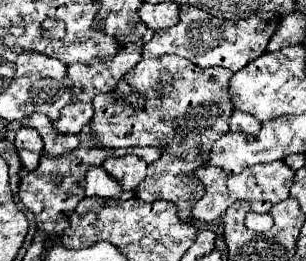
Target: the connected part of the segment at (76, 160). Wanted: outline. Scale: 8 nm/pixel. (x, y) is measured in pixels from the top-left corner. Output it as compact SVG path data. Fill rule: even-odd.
M84 126L84 130L80 132L80 144L78 144L76 150L66 152L66 154L62 154L58 158L50 156L50 154L44 154L42 160L40 160L40 166L36 170L28 172L28 176L24 176L22 182L20 182L20 188L18 188L20 200L34 214L38 228L42 232L50 232L50 234L44 234L46 238L60 238L62 232L68 228L68 218L70 218L72 210L84 198L84 186L86 186L84 176L86 176L86 172L88 172L90 166L100 166L104 162L104 158L110 156L110 154L124 156L124 154L130 152L130 154L140 156L148 164L152 164L154 160L160 158L160 150L154 150L154 148L118 148L118 150L96 148L96 146L90 144L90 136L92 136L90 126ZM58 176L62 176L60 184L56 184Z

